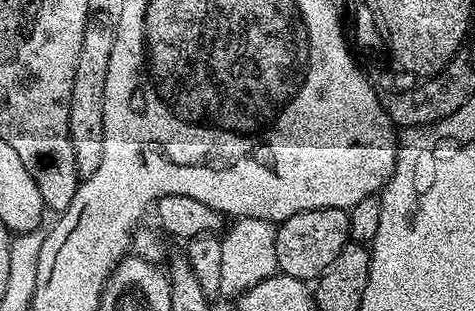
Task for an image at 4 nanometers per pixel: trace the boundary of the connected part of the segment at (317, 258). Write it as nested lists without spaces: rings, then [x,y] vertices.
[[[321,208],[296,214],[277,225],[276,262],[278,272],[307,282],[317,281],[350,240],[350,213],[345,208]]]

